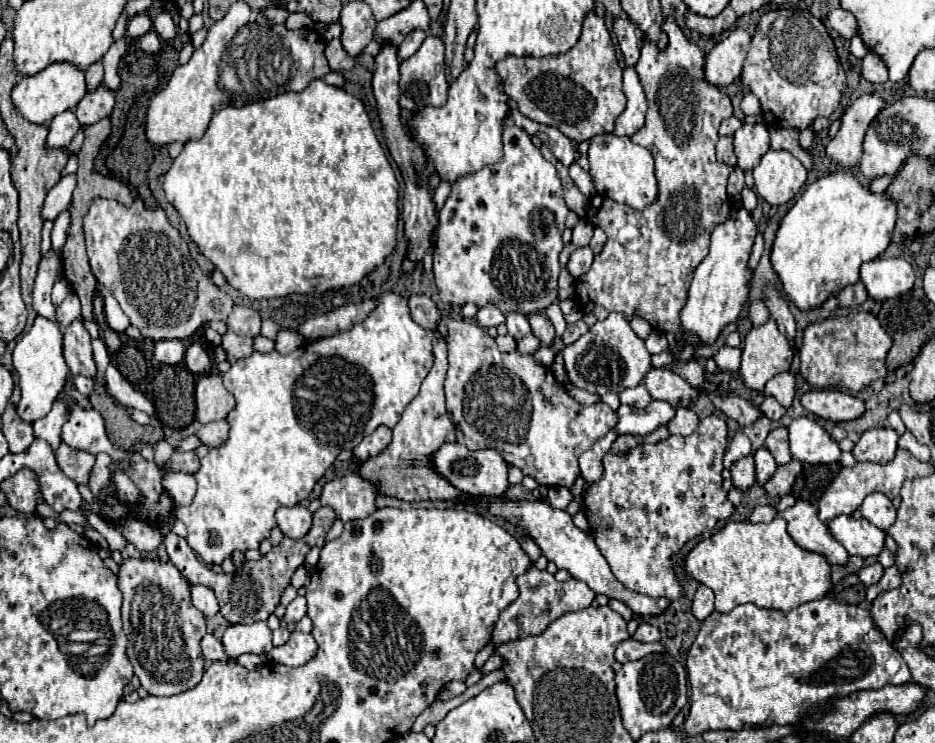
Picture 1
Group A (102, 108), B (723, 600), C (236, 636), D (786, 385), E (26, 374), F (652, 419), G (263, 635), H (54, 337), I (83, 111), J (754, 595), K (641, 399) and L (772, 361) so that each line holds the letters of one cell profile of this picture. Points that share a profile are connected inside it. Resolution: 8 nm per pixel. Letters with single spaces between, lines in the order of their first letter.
A I
B J
C G
D
E H
F
K
L

